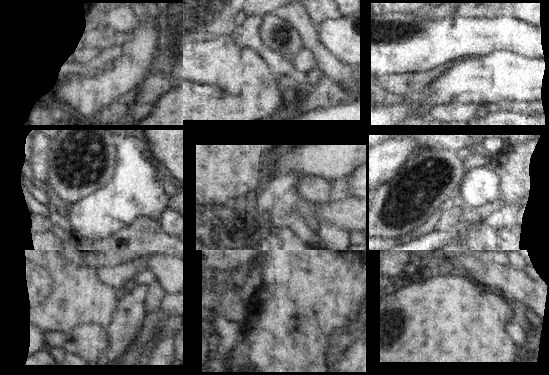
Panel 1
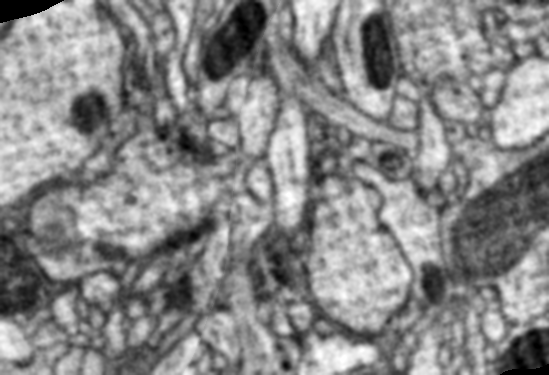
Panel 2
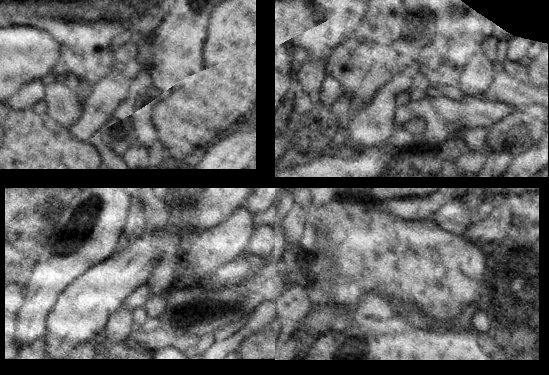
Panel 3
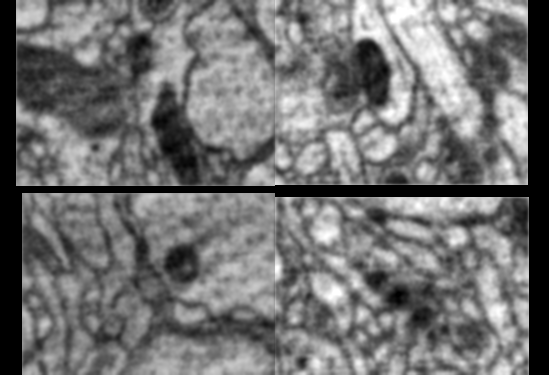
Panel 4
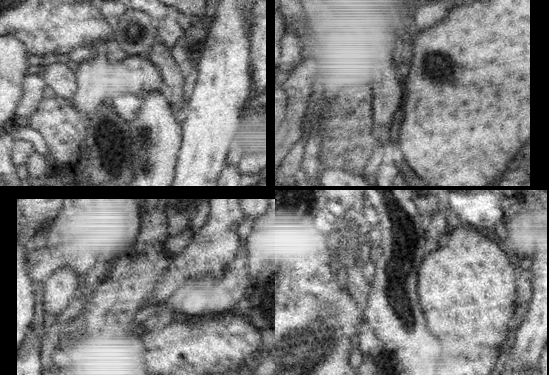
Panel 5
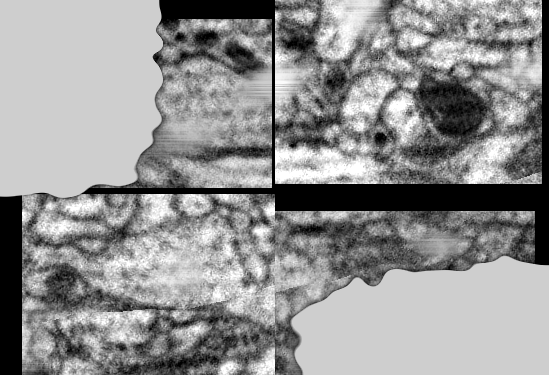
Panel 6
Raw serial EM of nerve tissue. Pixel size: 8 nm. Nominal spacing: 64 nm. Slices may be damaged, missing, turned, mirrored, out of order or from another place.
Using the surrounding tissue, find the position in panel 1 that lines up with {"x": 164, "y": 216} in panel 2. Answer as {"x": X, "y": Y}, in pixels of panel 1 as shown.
{"x": 278, "y": 325}

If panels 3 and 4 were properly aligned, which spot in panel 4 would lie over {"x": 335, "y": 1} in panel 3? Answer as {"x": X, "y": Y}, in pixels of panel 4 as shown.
{"x": 273, "y": 169}

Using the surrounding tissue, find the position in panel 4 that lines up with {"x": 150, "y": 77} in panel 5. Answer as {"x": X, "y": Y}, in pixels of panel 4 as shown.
{"x": 397, "y": 137}

